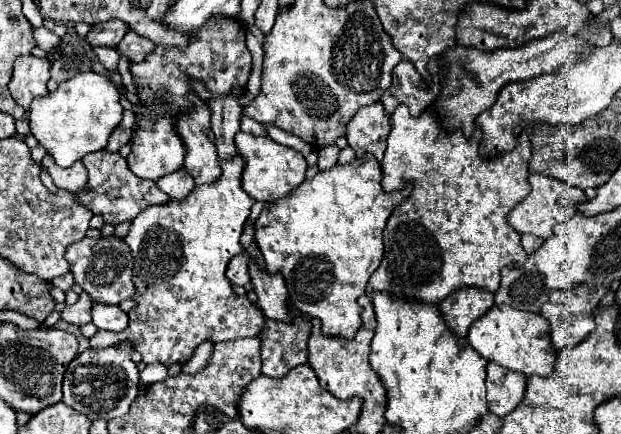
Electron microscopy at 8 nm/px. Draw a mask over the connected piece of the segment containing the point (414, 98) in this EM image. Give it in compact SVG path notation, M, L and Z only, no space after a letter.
M401 60L393 68L393 84L385 90L381 102L385 104L385 112L393 114L399 104L407 104L413 116L419 116L441 92L441 84L425 84L419 72L409 64L409 60Z

